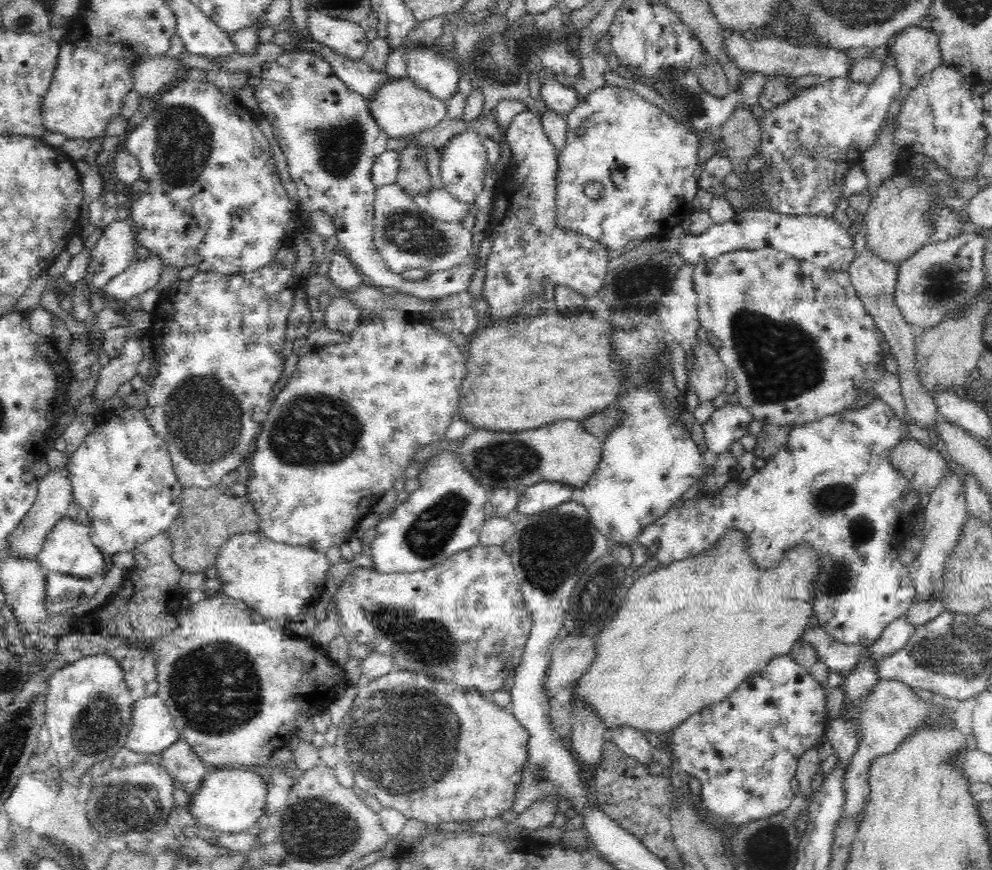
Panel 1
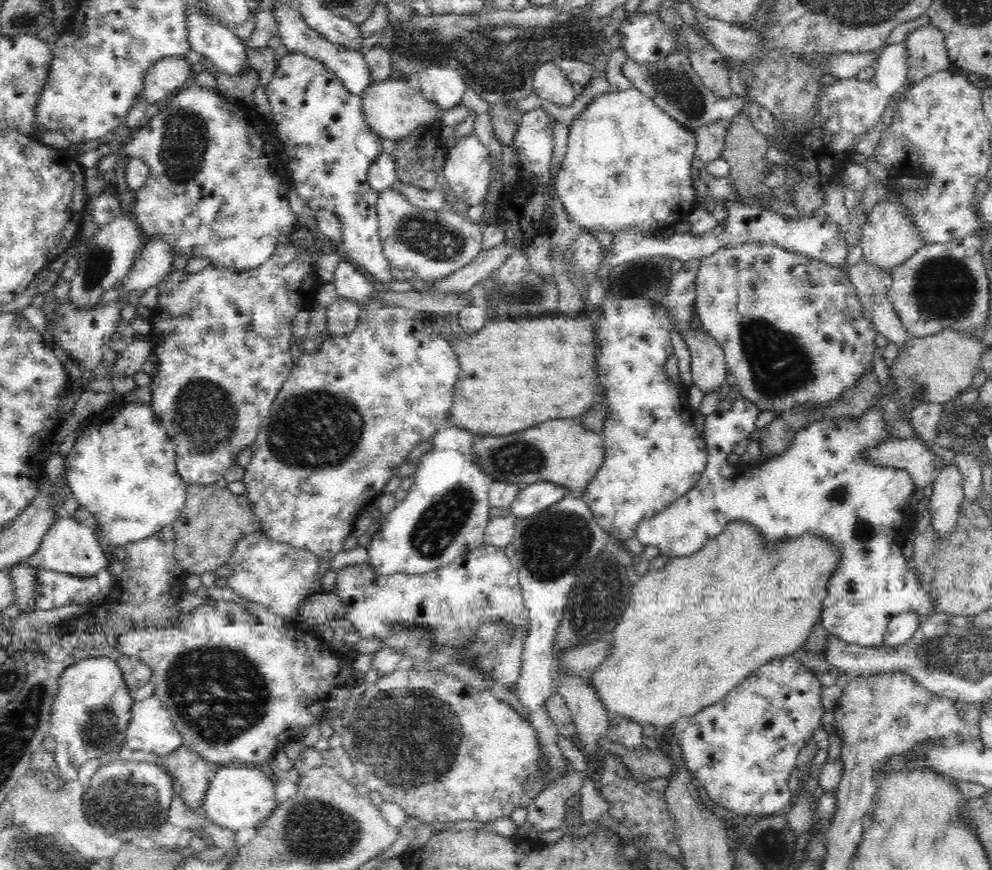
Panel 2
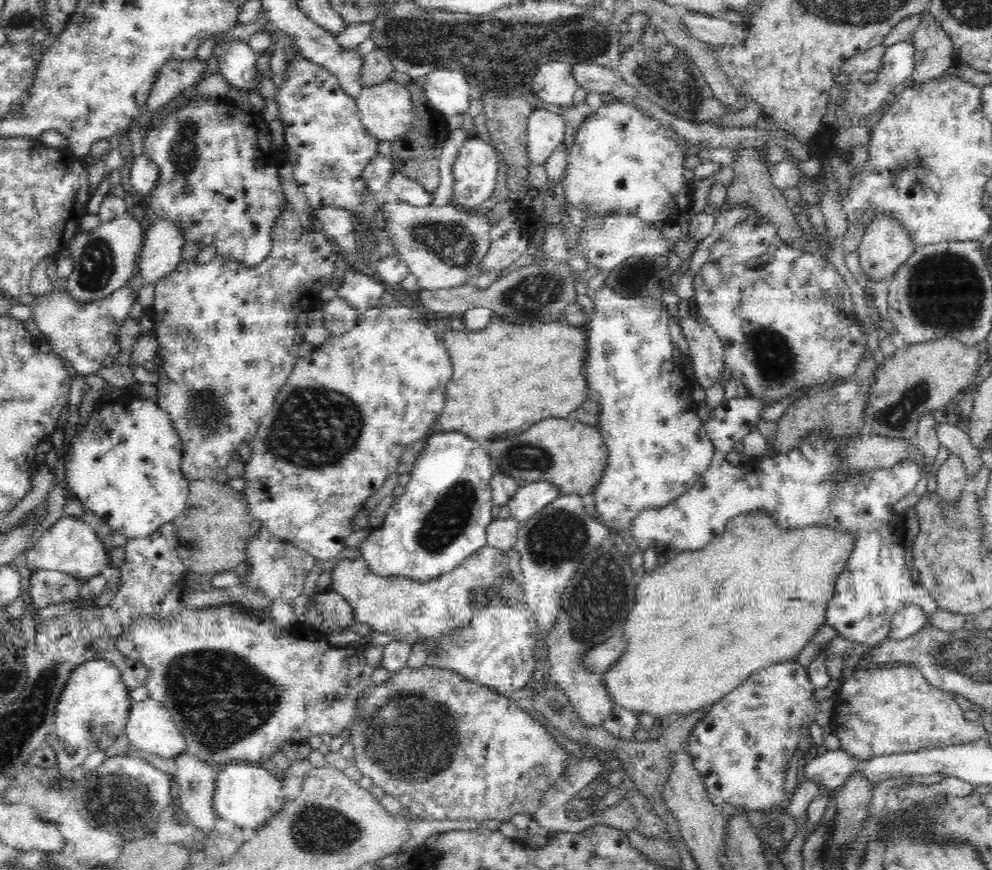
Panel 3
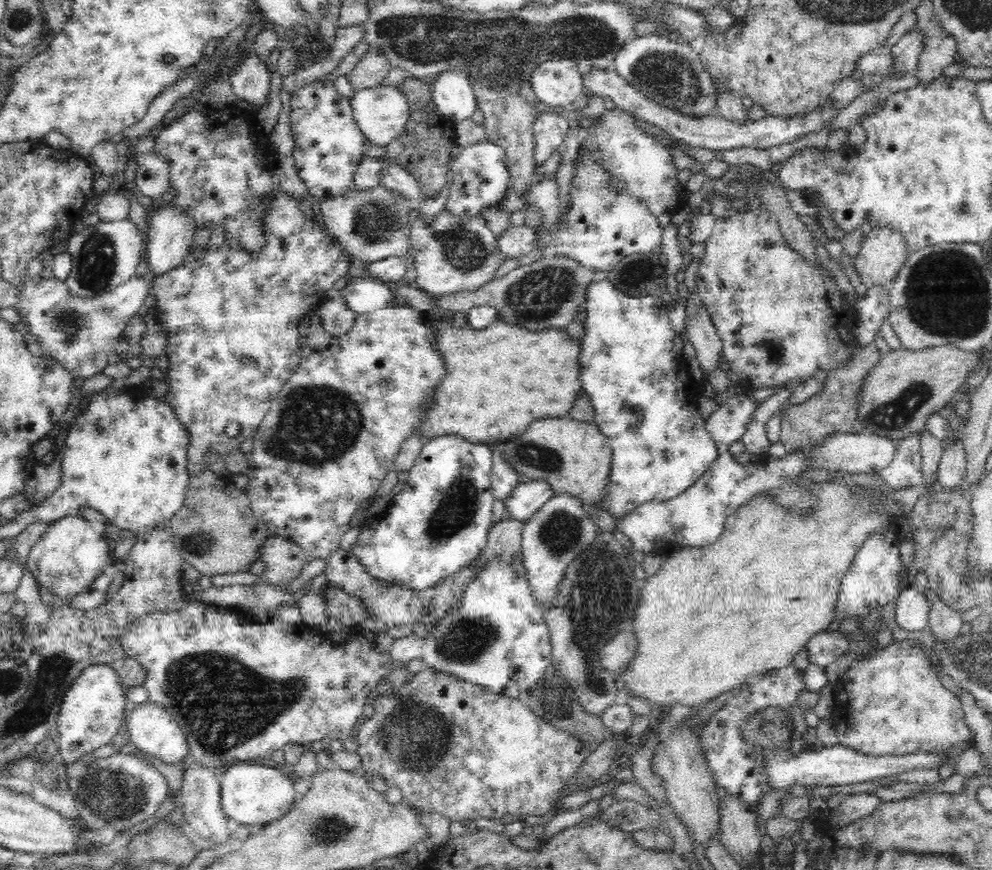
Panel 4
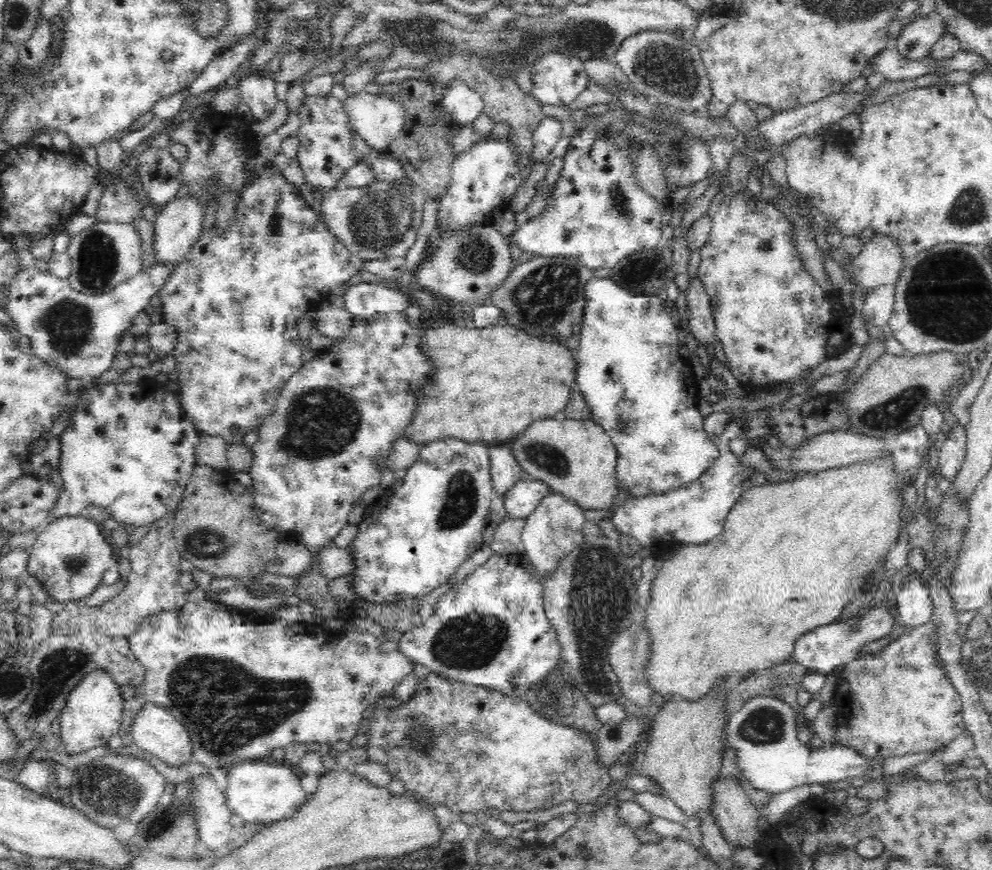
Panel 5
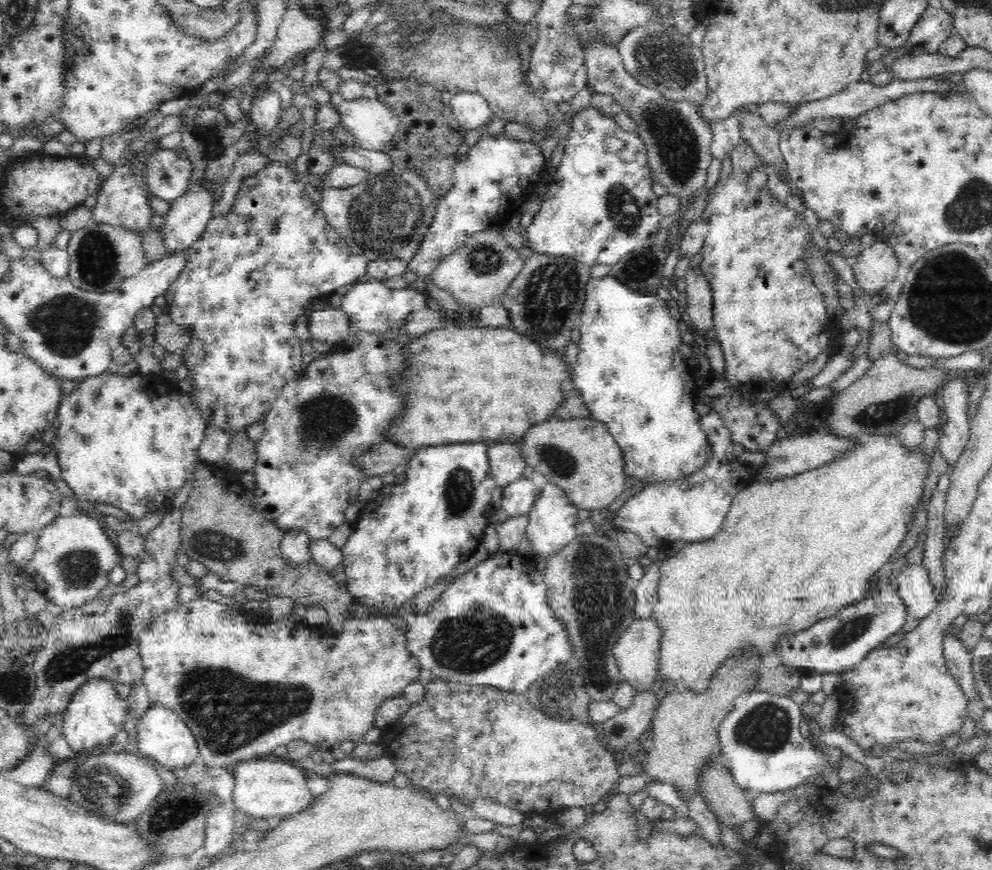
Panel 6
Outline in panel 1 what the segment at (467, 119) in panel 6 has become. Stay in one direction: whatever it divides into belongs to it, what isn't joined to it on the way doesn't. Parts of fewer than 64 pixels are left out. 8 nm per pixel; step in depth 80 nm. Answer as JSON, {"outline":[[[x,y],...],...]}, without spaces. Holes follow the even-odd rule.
{"outline":[[[428,47],[412,48],[412,50],[408,50],[405,54],[407,77],[414,81],[414,84],[417,84],[430,96],[444,103],[452,100],[452,96],[458,95],[460,76],[458,76],[458,69],[447,56],[436,54],[433,48],[429,49]]]}

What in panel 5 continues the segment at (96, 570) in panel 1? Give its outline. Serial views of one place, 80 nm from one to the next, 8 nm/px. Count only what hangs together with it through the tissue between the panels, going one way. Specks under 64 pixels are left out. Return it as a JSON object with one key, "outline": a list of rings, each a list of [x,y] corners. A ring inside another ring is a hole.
{"outline":[[[86,514],[78,516],[64,515],[55,518],[51,523],[40,529],[36,542],[31,546],[30,558],[28,558],[27,571],[36,577],[42,588],[46,590],[54,600],[66,603],[68,607],[73,607],[81,603],[84,598],[92,596],[98,586],[102,584],[102,576],[108,569],[114,567],[118,555],[111,543],[106,542],[102,535],[100,525],[87,519]]]}

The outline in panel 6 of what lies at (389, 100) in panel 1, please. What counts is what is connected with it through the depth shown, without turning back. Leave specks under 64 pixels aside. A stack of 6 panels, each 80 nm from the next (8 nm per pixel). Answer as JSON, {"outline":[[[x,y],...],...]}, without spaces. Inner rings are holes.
{"outline":[[[362,96],[341,102],[336,109],[340,126],[366,150],[383,151],[399,130],[400,121],[395,112],[378,99]]]}

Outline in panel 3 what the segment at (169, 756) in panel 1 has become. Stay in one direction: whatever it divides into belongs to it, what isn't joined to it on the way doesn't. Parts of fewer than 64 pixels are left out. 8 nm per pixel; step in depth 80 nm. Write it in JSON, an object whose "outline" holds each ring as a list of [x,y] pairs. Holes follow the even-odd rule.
{"outline":[[[187,752],[178,754],[171,761],[171,764],[175,768],[176,778],[178,779],[178,804],[183,815],[186,816],[187,822],[206,835],[210,832],[218,832],[218,822],[220,822],[221,817],[215,810],[214,792],[216,792],[217,774],[214,772],[212,765],[198,760]]]}

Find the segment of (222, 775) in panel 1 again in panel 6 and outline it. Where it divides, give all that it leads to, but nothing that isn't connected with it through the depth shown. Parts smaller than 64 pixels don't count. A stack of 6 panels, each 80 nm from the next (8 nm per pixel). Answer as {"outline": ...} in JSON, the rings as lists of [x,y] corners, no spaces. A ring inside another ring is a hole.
{"outline":[[[286,759],[276,762],[246,760],[246,762],[240,762],[238,766],[234,766],[231,772],[235,780],[232,794],[234,807],[248,820],[267,820],[274,817],[286,819],[308,809],[315,800],[310,786],[308,786],[310,775],[298,764],[286,764]]]}

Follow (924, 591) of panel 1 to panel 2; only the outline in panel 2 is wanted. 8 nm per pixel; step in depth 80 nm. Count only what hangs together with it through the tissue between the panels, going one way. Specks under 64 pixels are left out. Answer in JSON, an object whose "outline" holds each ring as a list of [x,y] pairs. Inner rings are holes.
{"outline":[[[946,464],[932,482],[932,525],[940,536],[953,531],[958,511],[965,500],[963,475],[956,464]]]}

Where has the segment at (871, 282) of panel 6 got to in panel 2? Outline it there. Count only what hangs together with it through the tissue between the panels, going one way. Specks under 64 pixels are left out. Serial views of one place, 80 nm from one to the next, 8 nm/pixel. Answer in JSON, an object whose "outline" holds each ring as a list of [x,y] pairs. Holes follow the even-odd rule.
{"outline":[[[880,200],[867,214],[861,236],[861,258],[866,264],[891,274],[896,266],[904,264],[922,245],[924,242],[905,215],[905,211],[895,202]]]}

